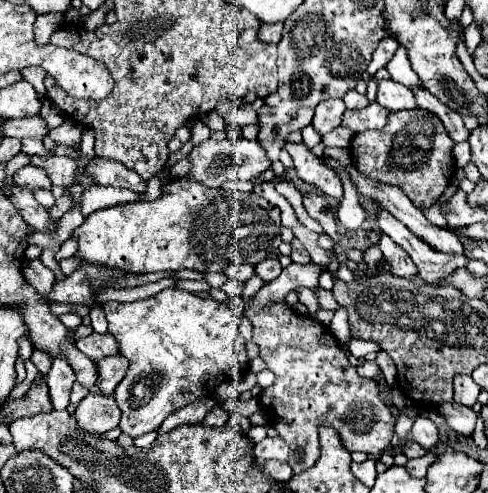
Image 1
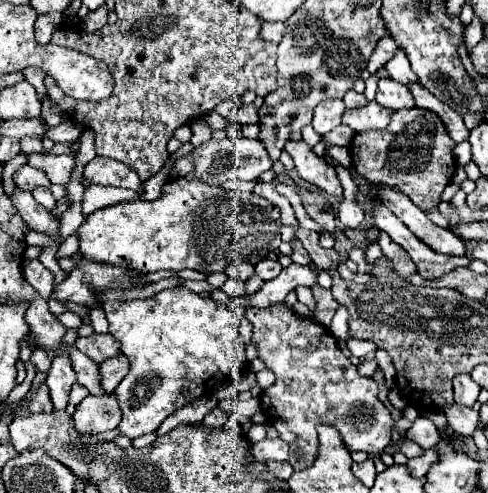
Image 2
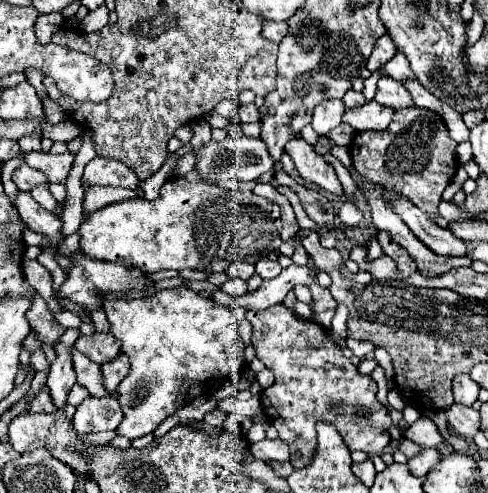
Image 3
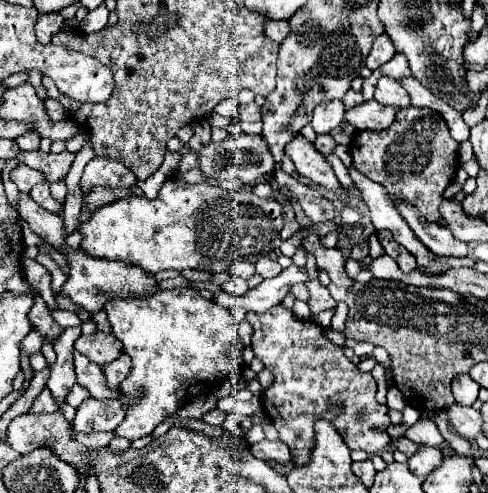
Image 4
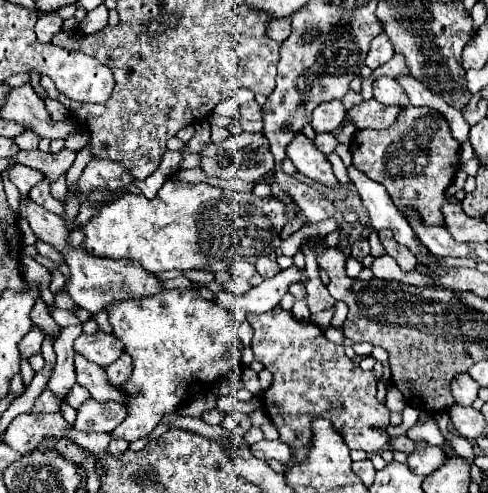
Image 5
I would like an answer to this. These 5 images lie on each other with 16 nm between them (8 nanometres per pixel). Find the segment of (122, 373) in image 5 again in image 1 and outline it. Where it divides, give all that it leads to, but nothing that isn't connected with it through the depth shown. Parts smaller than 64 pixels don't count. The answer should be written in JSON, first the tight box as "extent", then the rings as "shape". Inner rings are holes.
{"extent":[94,354,128,396],"shape":[[[118,354],[118,356],[106,356],[104,360],[98,360],[94,364],[98,370],[100,392],[110,396],[114,392],[114,388],[120,384],[120,380],[126,376],[128,360],[124,360],[124,356]]]}

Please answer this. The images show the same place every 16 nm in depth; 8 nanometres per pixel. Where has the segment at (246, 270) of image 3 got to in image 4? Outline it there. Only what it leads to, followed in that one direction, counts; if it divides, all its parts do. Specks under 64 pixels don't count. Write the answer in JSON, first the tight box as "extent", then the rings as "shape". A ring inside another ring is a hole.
{"extent":[228,262,254,280],"shape":[[[234,262],[228,268],[228,272],[230,272],[230,276],[238,276],[238,278],[248,280],[250,276],[254,276],[254,264],[250,264],[250,262]]]}

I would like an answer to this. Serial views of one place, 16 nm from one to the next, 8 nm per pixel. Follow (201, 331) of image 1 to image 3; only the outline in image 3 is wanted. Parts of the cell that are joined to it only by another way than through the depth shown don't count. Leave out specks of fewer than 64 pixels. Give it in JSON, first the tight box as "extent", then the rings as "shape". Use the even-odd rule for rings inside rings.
{"extent":[102,286,248,440],"shape":[[[180,286],[142,300],[108,300],[102,308],[110,322],[110,334],[122,342],[122,354],[130,358],[130,372],[116,388],[118,402],[124,404],[124,420],[118,426],[118,434],[130,440],[154,432],[158,424],[178,408],[202,394],[212,393],[223,378],[240,376],[248,368],[244,360],[246,346],[238,334],[238,320],[228,308],[218,306],[212,298],[202,298],[194,290]]]}

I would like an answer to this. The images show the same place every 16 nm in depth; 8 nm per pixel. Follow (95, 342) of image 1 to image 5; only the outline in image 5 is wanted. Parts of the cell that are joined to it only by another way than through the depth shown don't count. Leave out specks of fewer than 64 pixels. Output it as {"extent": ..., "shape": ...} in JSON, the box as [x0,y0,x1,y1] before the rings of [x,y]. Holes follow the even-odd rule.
{"extent":[74,332,124,366],"shape":[[[96,332],[90,336],[82,334],[74,342],[74,350],[86,356],[90,362],[96,362],[98,366],[112,364],[124,352],[120,340],[114,334],[104,334],[104,332]]]}

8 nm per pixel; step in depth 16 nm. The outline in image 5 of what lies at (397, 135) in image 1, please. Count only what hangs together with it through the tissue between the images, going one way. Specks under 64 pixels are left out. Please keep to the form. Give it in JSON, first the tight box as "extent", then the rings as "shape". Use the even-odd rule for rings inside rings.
{"extent":[350,106,460,226],"shape":[[[408,106],[408,108],[400,110],[400,116],[396,118],[396,124],[392,124],[392,128],[386,128],[382,132],[374,132],[374,130],[356,132],[352,138],[350,150],[352,150],[352,158],[354,158],[352,164],[360,172],[364,172],[370,180],[384,184],[396,206],[412,206],[422,214],[424,224],[442,226],[444,216],[440,212],[440,206],[444,202],[444,190],[452,184],[454,174],[460,168],[458,148],[460,148],[460,144],[450,136],[448,122],[440,112],[430,110],[430,108]]]}

